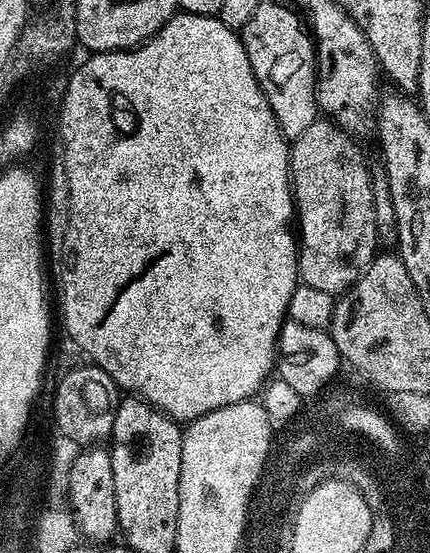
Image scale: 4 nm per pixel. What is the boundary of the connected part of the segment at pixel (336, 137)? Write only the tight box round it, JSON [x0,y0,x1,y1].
[290,118,380,294]

